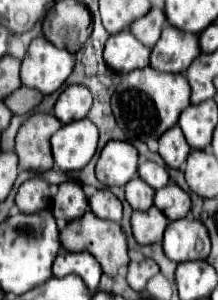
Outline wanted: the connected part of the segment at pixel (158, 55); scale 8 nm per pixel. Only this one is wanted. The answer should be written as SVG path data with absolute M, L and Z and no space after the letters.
M164 26L162 38L152 48L150 66L160 72L186 72L192 60L200 54L198 36L182 32L174 26Z

